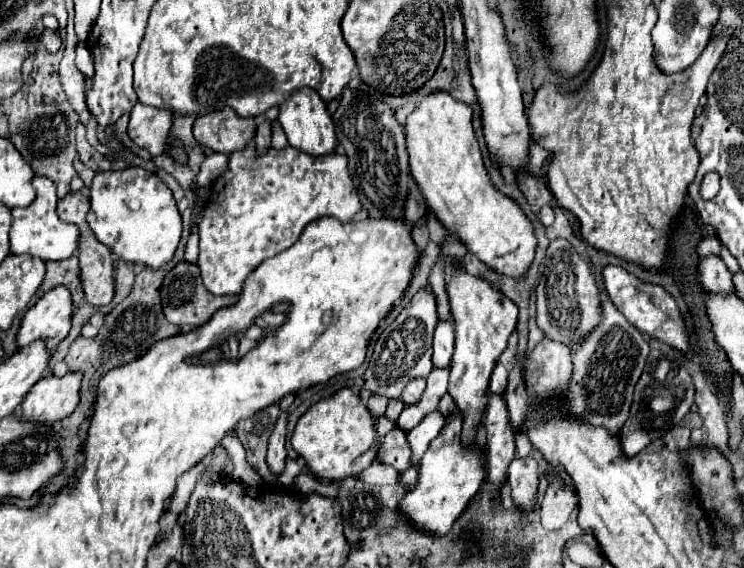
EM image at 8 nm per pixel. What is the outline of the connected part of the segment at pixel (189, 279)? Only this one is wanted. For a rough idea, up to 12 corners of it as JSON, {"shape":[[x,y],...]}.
{"shape":[[178,263],[160,295],[174,325],[204,325],[236,297],[214,297],[198,265]]}

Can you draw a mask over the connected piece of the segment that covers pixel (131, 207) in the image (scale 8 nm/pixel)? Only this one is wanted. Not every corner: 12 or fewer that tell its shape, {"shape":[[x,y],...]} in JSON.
{"shape":[[152,171],[96,173],[88,225],[116,257],[172,259],[182,217]]}

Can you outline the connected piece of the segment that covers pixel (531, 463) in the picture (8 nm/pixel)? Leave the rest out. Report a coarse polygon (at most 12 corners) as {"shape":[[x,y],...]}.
{"shape":[[510,463],[508,485],[520,513],[536,507],[538,463]]}

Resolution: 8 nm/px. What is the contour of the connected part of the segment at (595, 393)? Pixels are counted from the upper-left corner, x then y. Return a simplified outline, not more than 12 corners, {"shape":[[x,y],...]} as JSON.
{"shape":[[604,295],[566,407],[620,433],[650,347]]}

